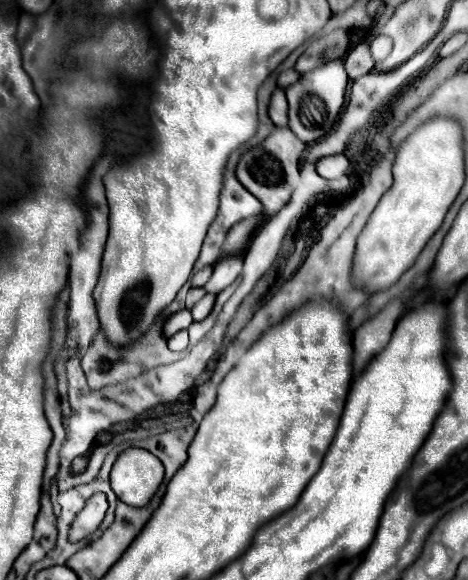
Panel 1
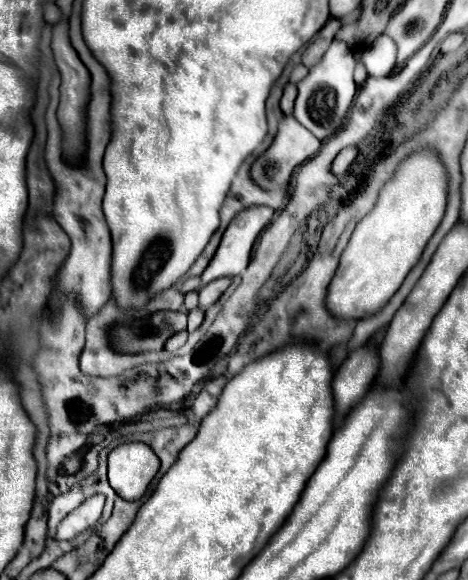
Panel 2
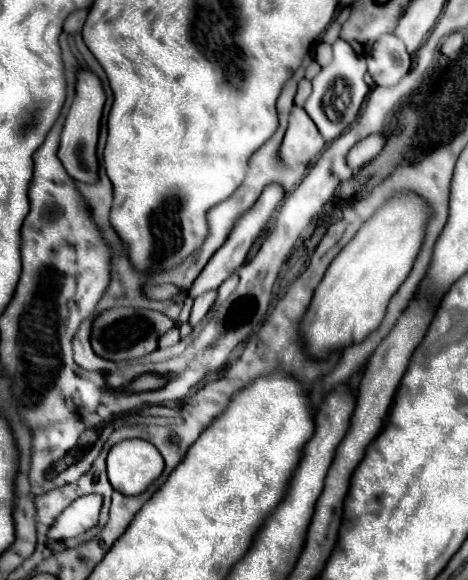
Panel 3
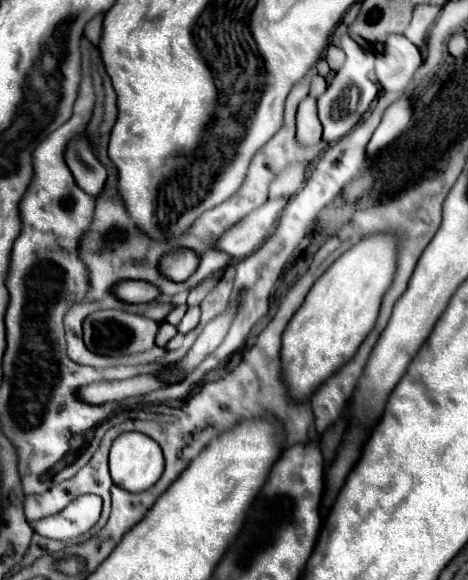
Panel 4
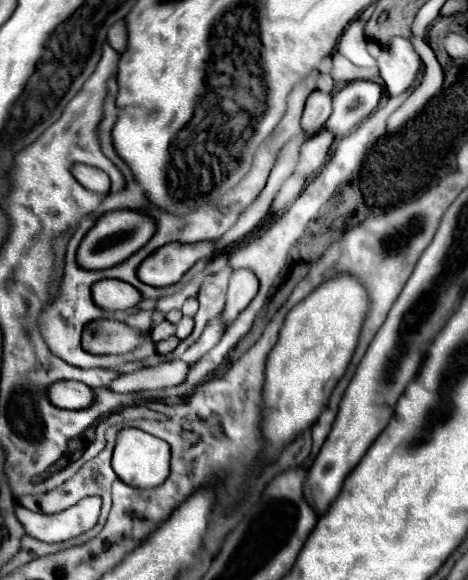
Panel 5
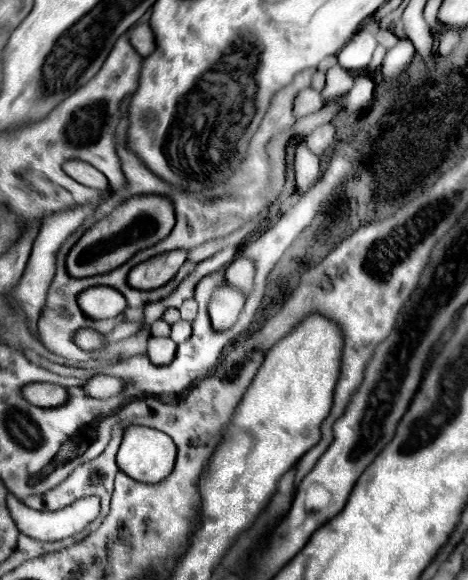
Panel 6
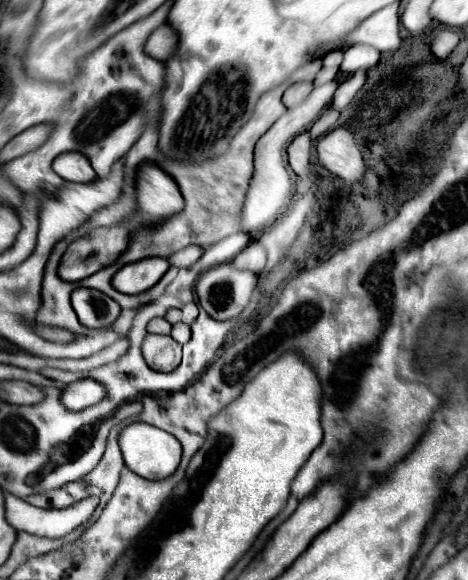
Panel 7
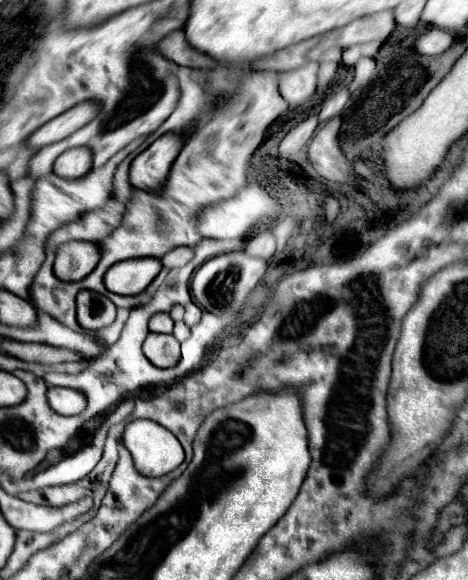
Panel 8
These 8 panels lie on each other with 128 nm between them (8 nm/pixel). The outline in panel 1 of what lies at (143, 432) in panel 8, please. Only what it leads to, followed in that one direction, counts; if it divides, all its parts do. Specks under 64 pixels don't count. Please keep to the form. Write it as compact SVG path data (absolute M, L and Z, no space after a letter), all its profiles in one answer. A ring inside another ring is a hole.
M142 448L124 450L112 466L110 474L112 490L116 492L118 500L134 506L148 504L158 492L162 478L162 462Z

